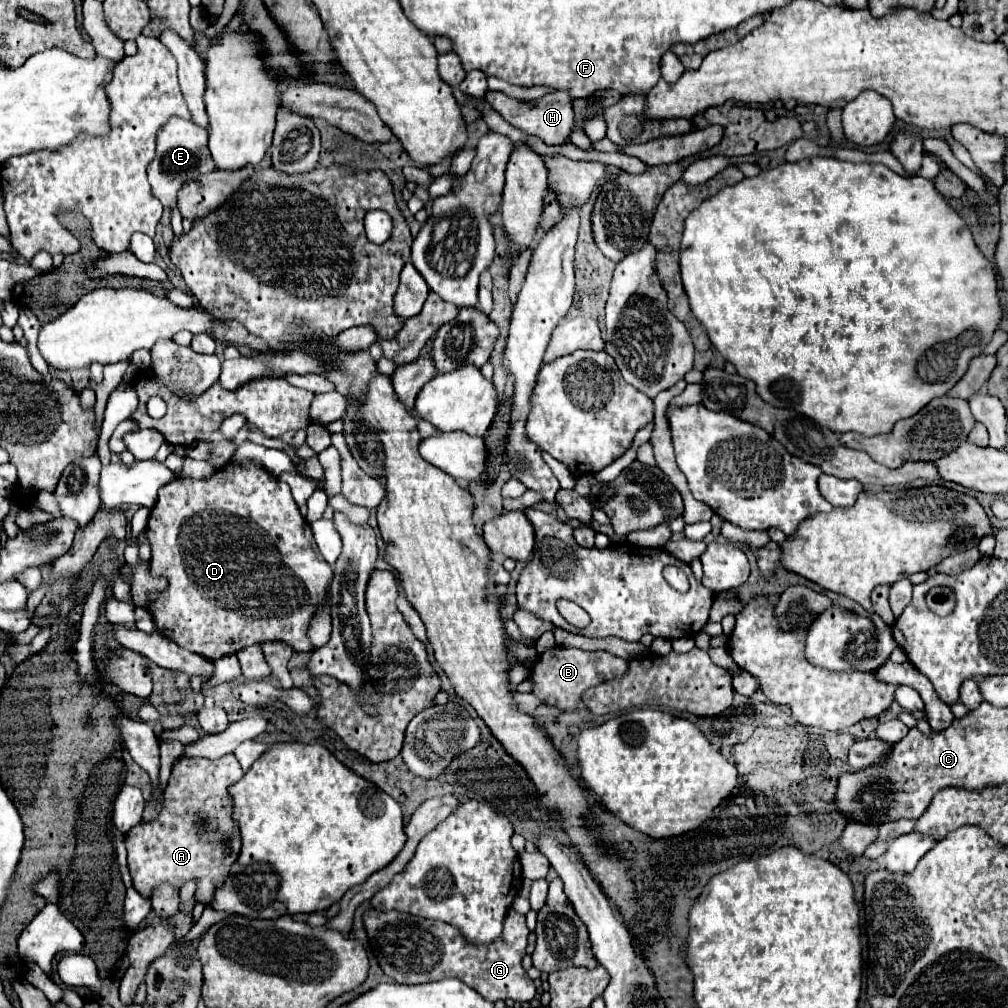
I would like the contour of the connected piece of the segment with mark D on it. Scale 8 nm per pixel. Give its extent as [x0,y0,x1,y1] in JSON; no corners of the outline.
[145,461,333,661]

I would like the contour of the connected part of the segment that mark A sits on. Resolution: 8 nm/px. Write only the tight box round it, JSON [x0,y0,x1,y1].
[125,755,243,903]

